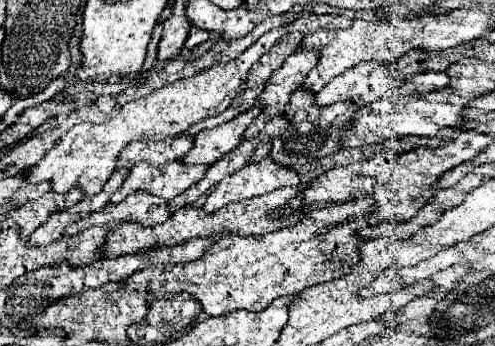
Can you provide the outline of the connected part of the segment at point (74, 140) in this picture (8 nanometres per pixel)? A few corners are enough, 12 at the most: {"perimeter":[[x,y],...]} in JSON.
{"perimeter":[[286,35],[74,125],[26,171],[54,193],[96,195],[136,139],[166,141],[220,115]]}

